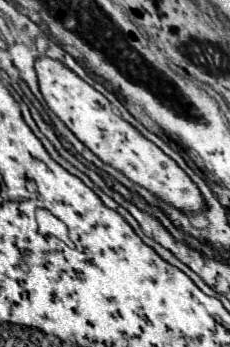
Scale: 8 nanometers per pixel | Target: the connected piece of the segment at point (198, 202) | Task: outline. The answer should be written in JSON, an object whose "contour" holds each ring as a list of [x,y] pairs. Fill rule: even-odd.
{"contour":[[[40,57],[36,61],[36,73],[40,81],[40,91],[48,103],[48,107],[66,123],[66,127],[104,163],[122,171],[130,181],[146,187],[166,203],[186,211],[196,213],[206,209],[198,187],[190,181],[190,177],[168,157],[164,155],[152,141],[148,141],[142,133],[138,133],[130,123],[126,123],[120,115],[114,113],[110,101],[82,81],[76,73],[72,73],[60,61]]]}

